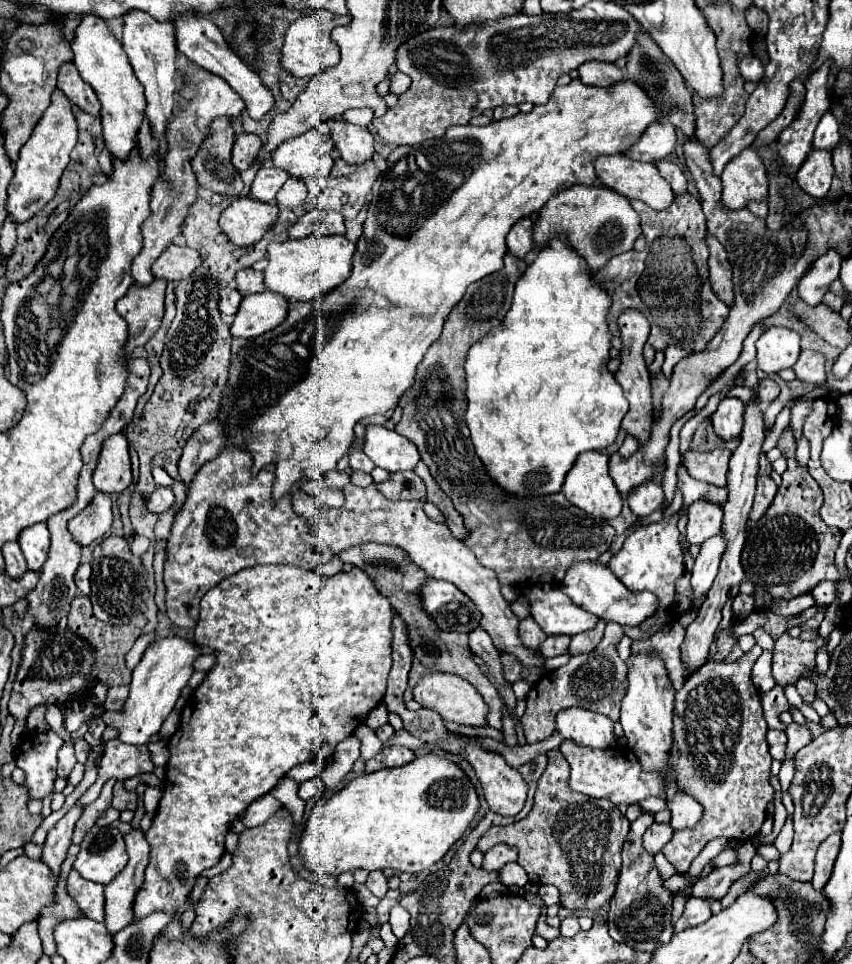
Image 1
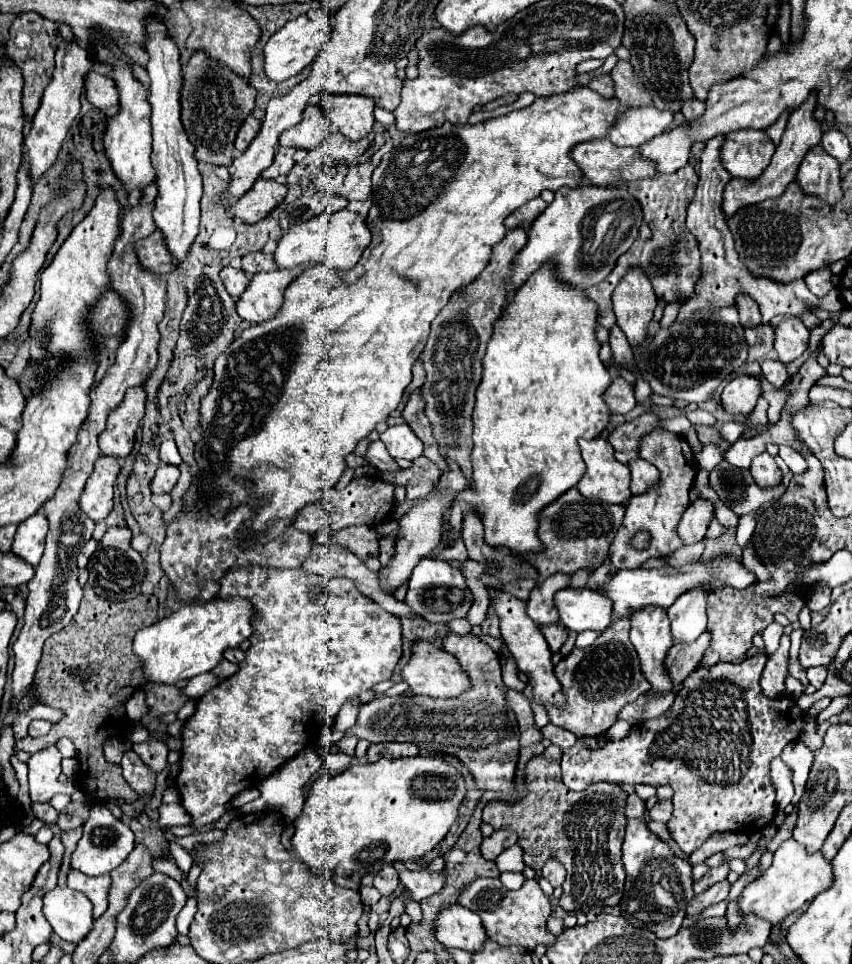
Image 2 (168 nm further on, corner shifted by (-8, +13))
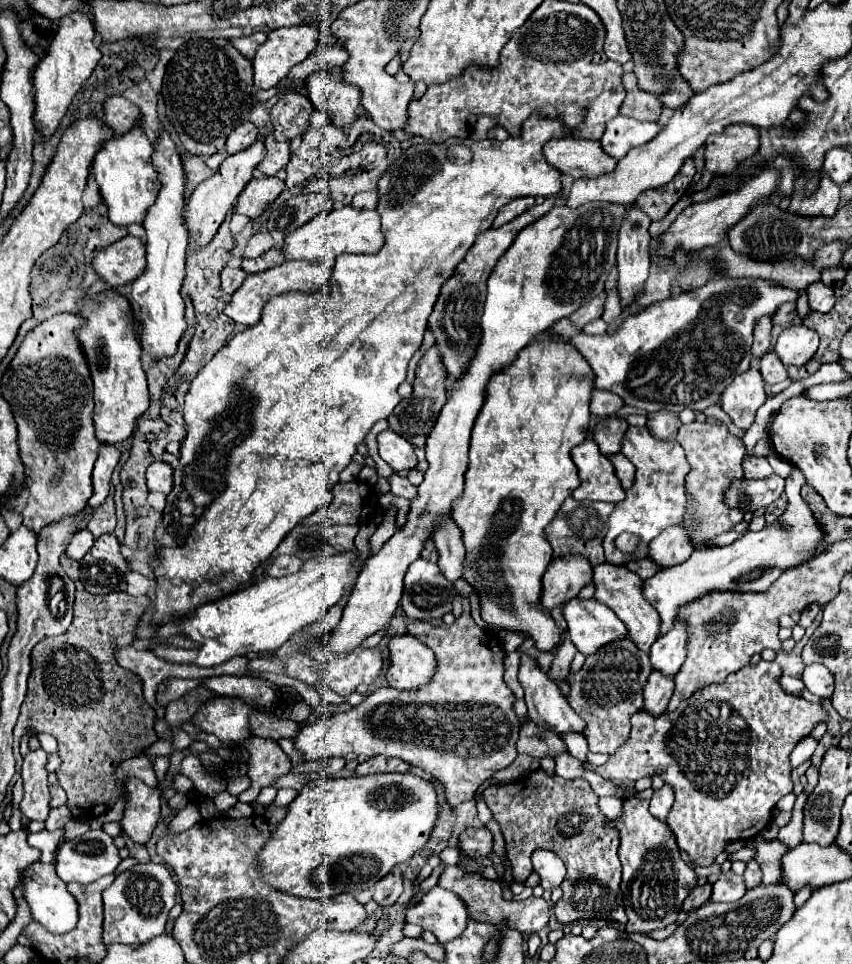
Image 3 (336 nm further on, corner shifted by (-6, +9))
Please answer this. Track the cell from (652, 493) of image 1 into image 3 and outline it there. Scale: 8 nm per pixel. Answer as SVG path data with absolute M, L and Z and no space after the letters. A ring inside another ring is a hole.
M622 453L620 455L614 455L610 457L612 463L614 463L614 469L616 469L616 475L618 479L622 481L622 487L628 489L634 481L634 475L636 475L636 467L632 465L632 461L628 461L628 457L624 457Z

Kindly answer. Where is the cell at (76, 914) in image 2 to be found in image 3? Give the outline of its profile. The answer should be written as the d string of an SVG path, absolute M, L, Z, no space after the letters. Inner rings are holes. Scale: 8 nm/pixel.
M38 861L38 863L30 865L22 873L22 877L24 877L24 897L26 897L28 905L30 905L34 921L38 921L50 933L56 933L56 935L64 935L64 933L76 929L76 921L78 921L76 899L68 893L66 883L56 875L54 865L44 865L44 863Z

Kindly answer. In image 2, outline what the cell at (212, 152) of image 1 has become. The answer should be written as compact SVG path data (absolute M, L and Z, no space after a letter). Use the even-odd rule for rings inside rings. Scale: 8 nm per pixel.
M194 51L188 61L182 65L182 89L180 89L180 105L182 105L182 125L196 147L196 159L212 165L230 167L234 139L244 123L244 119L252 113L256 99L256 89L248 83L248 79L234 73L230 67L214 61L206 55L206 51Z

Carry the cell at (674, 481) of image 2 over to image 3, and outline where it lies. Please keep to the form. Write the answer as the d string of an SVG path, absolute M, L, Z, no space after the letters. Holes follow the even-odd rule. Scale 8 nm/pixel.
M630 427L626 431L622 441L622 453L634 463L636 479L634 485L626 491L626 499L616 503L616 509L610 515L608 533L604 537L604 553L606 561L612 565L626 565L630 561L648 557L648 543L660 535L662 527L682 523L682 517L686 513L684 479L690 469L688 459L684 457L684 449L676 441L660 441L646 427ZM624 531L640 537L640 545L632 555L624 555L614 545L614 539Z

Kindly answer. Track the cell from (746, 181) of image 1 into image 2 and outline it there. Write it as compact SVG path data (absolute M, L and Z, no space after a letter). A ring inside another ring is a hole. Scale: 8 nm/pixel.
M738 129L724 135L720 161L732 177L756 179L774 155L774 143L766 131Z

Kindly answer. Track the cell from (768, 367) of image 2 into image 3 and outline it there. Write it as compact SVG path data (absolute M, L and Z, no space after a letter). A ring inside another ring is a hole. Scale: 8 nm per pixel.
M766 353L760 361L758 361L758 367L760 367L760 373L764 377L764 381L768 385L776 385L780 381L784 381L788 377L788 371L786 367L782 365L780 357L776 353Z

